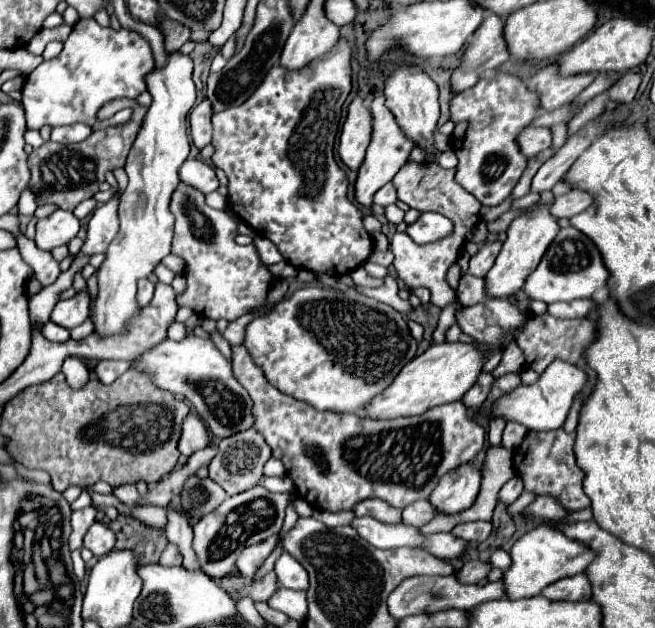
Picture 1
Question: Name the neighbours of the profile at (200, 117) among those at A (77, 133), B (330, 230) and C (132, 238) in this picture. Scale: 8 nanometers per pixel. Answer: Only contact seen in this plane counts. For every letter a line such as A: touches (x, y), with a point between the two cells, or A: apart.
A: apart
B: touches (211, 126)
C: touches (187, 124)

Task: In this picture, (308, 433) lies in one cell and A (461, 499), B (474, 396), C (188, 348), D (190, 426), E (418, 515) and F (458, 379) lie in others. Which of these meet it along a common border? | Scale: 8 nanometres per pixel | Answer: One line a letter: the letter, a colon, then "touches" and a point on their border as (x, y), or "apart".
A: touches (444, 475)
B: touches (464, 404)
C: touches (246, 392)
D: apart
E: touches (414, 502)
F: touches (408, 416)

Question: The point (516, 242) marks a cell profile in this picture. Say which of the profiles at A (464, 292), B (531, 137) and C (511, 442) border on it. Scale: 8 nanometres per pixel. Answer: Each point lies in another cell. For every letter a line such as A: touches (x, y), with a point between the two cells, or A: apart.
A: touches (484, 287)
B: apart
C: apart

